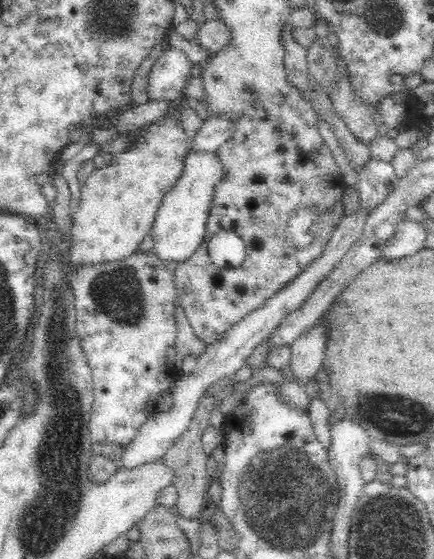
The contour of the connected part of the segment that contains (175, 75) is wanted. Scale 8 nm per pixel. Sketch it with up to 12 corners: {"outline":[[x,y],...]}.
{"outline":[[172,48],[156,57],[144,92],[177,105],[192,62]]}

